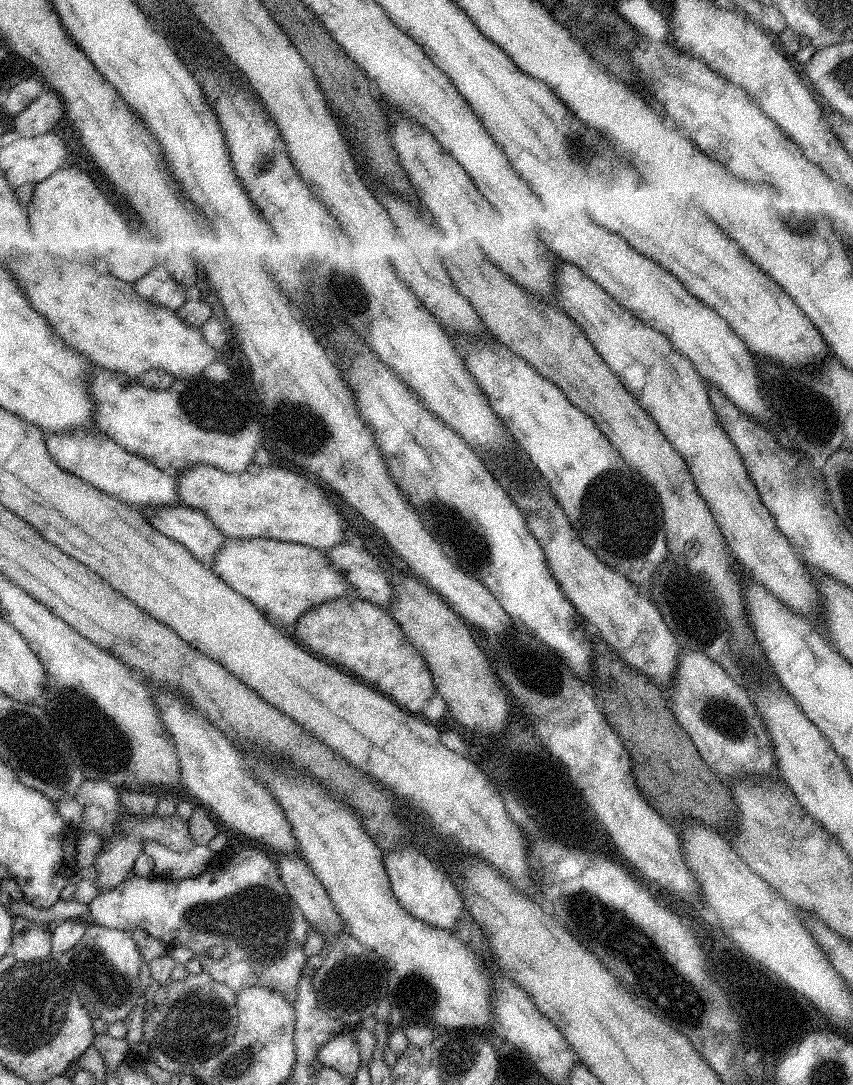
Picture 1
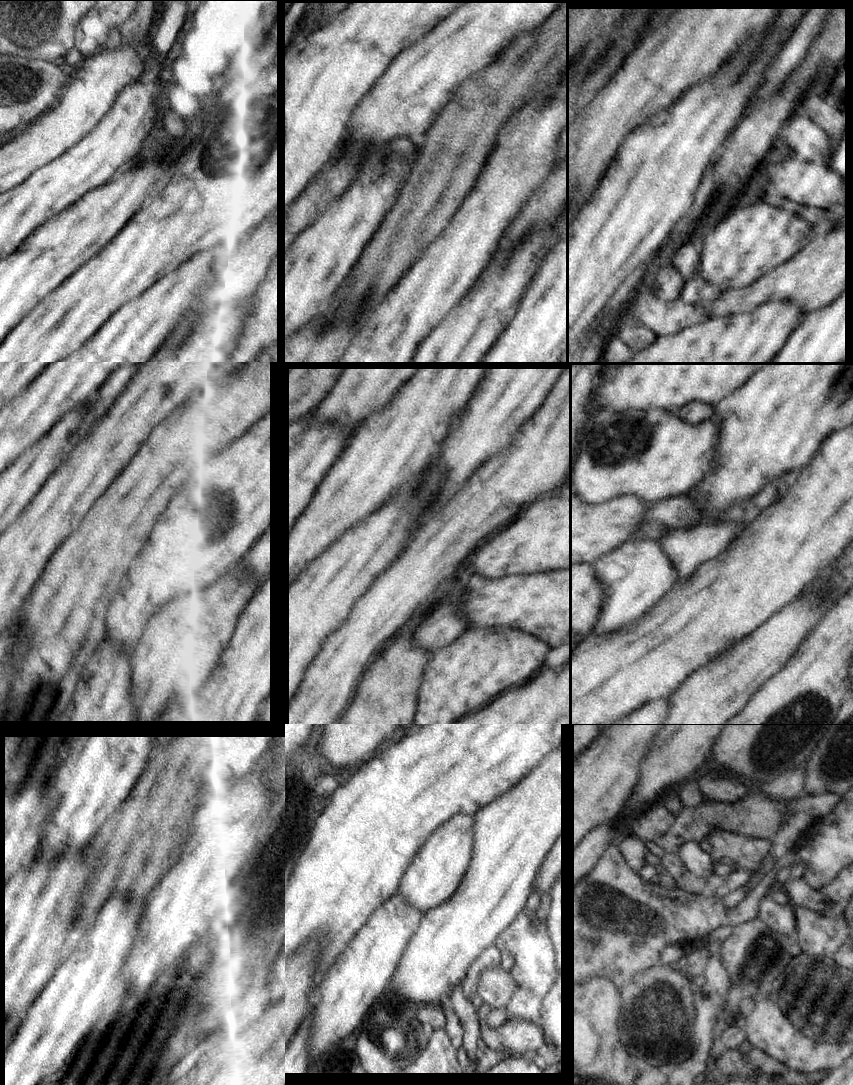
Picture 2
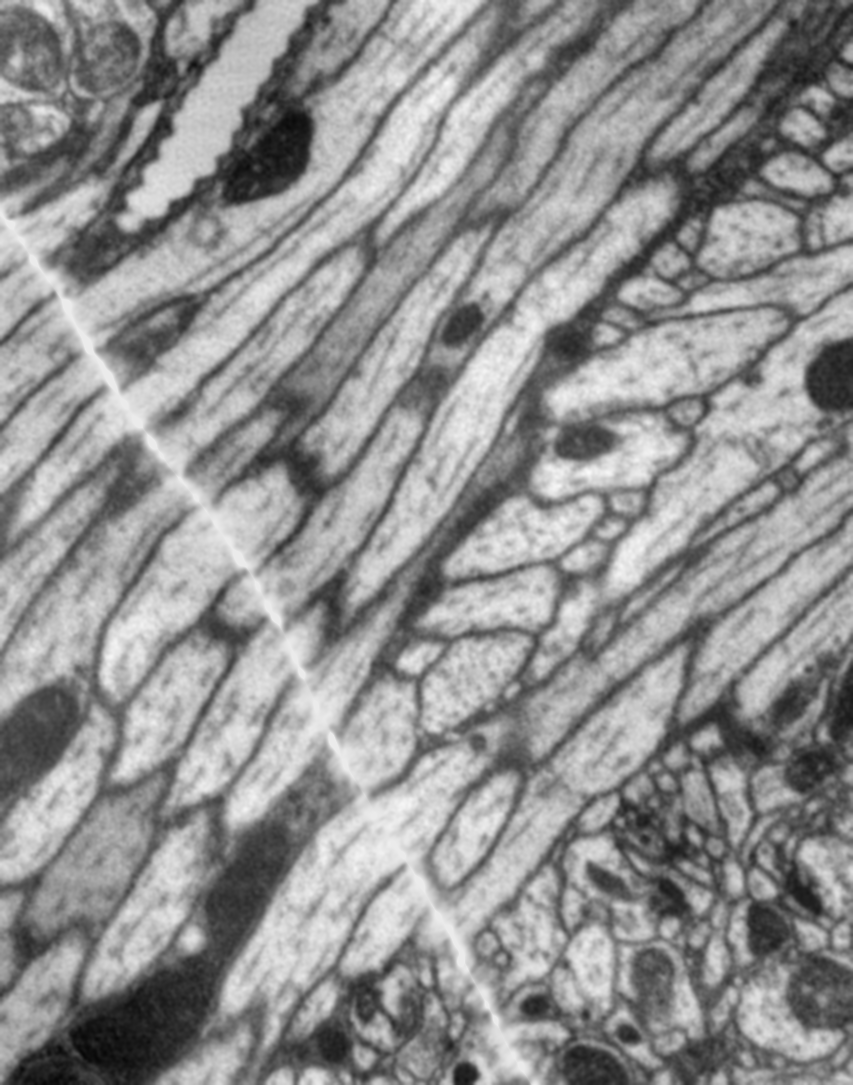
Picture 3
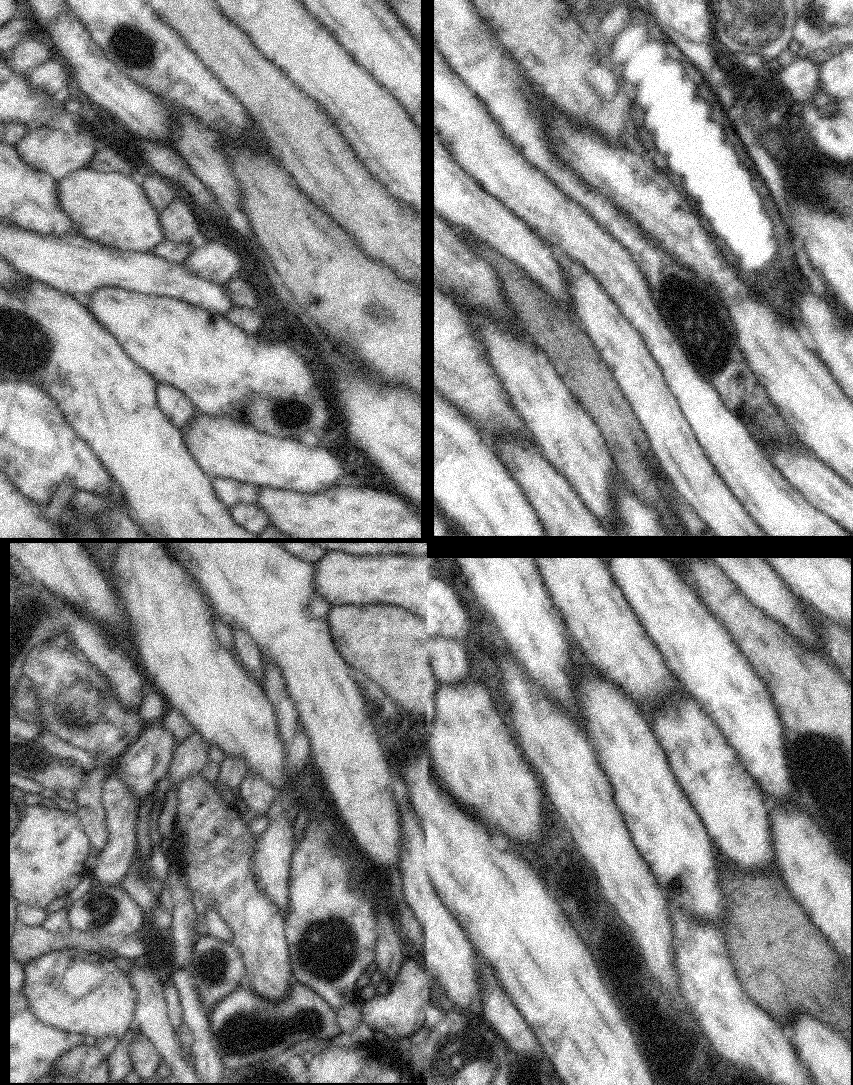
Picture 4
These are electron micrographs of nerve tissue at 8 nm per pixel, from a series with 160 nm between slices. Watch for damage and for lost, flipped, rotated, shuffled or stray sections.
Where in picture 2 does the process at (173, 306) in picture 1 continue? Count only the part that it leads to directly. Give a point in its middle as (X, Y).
(666, 318)

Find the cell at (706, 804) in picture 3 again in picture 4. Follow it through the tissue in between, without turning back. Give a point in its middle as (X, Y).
(190, 759)

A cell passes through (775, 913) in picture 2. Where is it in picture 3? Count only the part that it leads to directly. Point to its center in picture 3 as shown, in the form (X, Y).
(760, 887)

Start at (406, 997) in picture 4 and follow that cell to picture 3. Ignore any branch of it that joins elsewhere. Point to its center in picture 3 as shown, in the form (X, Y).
(454, 985)

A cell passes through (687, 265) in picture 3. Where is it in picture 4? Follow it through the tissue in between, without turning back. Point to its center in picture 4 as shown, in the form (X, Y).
(180, 225)

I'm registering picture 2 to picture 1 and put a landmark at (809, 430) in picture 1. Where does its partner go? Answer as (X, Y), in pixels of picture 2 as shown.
(24, 393)

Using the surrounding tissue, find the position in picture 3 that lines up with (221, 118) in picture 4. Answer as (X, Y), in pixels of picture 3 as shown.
(616, 139)

